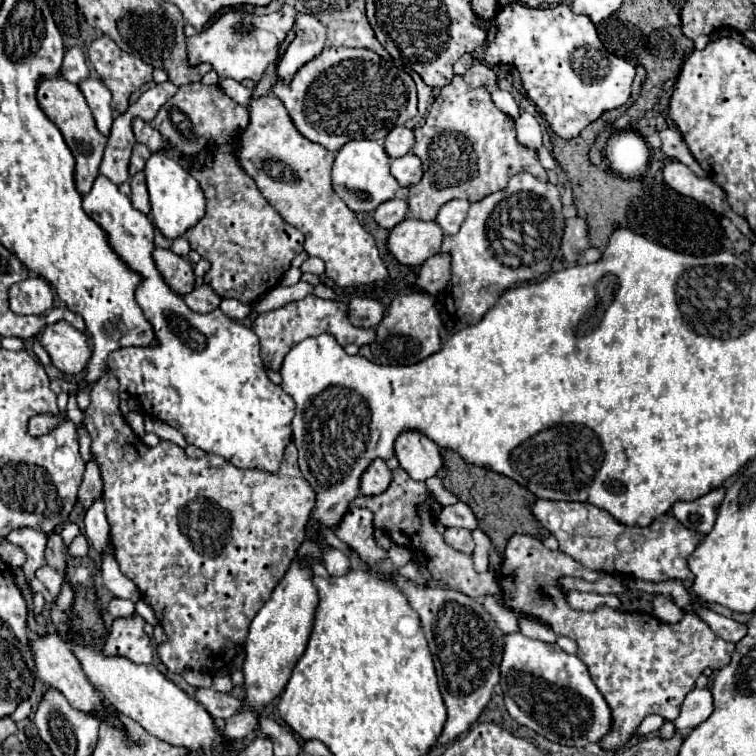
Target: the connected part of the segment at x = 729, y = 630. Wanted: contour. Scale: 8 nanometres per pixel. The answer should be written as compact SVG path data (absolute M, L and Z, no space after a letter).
M691 605L691 607L685 609L685 611L693 611L695 615L701 615L701 619L705 619L705 623L709 623L709 627L711 627L719 637L723 637L725 641L737 643L737 641L741 641L741 639L747 635L747 625L737 623L737 621L733 621L733 619L729 619L729 617L723 617L723 615L715 613L715 611L711 611L709 607L695 607L695 605Z

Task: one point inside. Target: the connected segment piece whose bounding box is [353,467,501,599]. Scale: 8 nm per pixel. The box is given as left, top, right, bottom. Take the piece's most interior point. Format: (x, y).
(406, 512)

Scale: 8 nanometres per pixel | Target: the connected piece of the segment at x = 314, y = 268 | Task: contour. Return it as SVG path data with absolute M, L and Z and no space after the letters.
M309 257L309 259L305 259L305 261L303 261L301 271L303 271L303 273L323 275L323 273L325 273L325 265L323 265L323 261L321 261L319 257Z

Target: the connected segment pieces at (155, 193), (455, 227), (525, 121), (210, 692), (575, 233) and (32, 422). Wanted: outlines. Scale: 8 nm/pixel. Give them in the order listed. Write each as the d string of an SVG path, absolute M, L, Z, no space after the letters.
M151 153L143 173L147 177L147 189L151 197L151 219L167 239L181 237L205 215L203 191L195 177L189 173L189 169L183 167L179 161L167 157L165 153Z
M449 201L445 203L439 213L437 213L437 223L439 227L443 229L445 235L455 235L461 227L461 223L465 221L465 215L467 215L467 209L469 209L469 201Z
M523 113L517 121L517 141L531 151L539 151L543 147L543 133L537 119L531 113Z
M195 689L195 699L215 717L215 719L229 719L239 707L241 707L241 699L227 695L227 693L219 693L215 689Z
M573 217L565 221L565 231L561 239L561 253L565 261L575 263L581 253L589 247L587 243L587 223L581 217Z
M33 415L33 419L29 419L29 435L37 437L37 435L47 435L49 431L53 431L53 427L57 427L57 423L61 423L61 419L65 419L63 415Z

